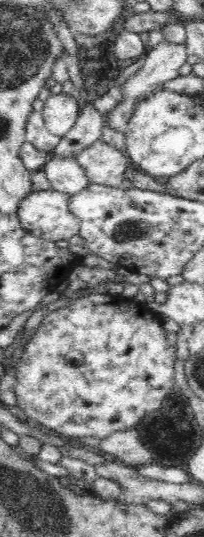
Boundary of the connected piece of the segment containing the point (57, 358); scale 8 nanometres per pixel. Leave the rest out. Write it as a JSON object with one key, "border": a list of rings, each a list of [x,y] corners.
{"border":[[[95,292],[75,298],[67,306],[48,312],[26,344],[16,370],[18,413],[38,426],[59,432],[63,438],[107,438],[117,430],[139,426],[144,416],[165,408],[175,386],[175,345],[169,346],[162,316],[134,297]]]}

